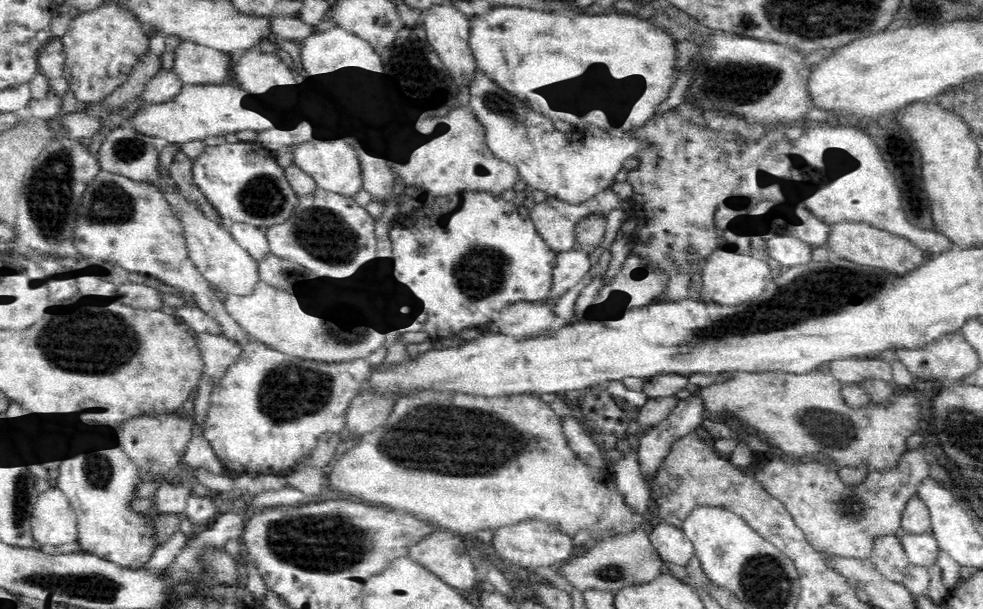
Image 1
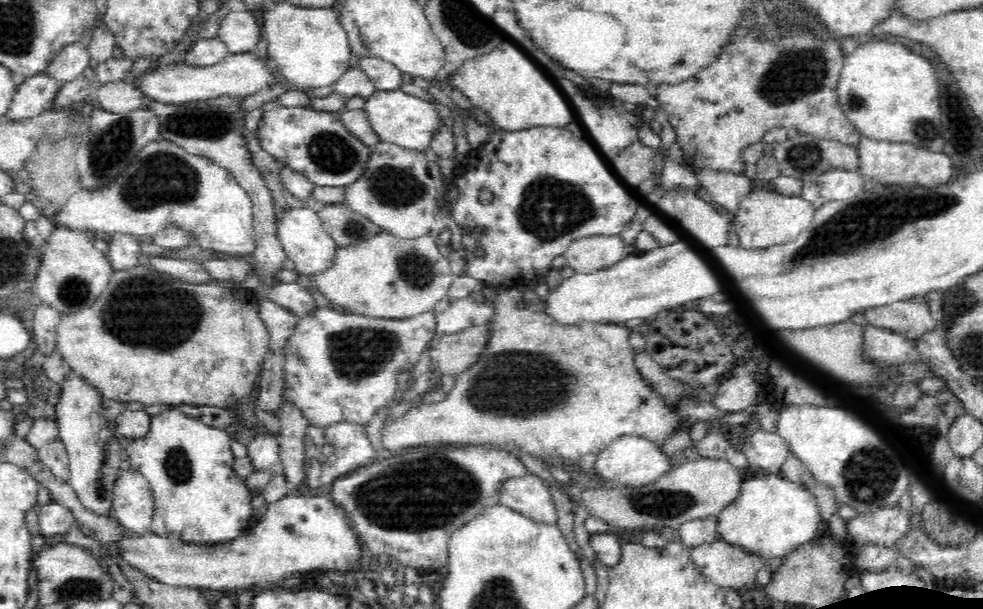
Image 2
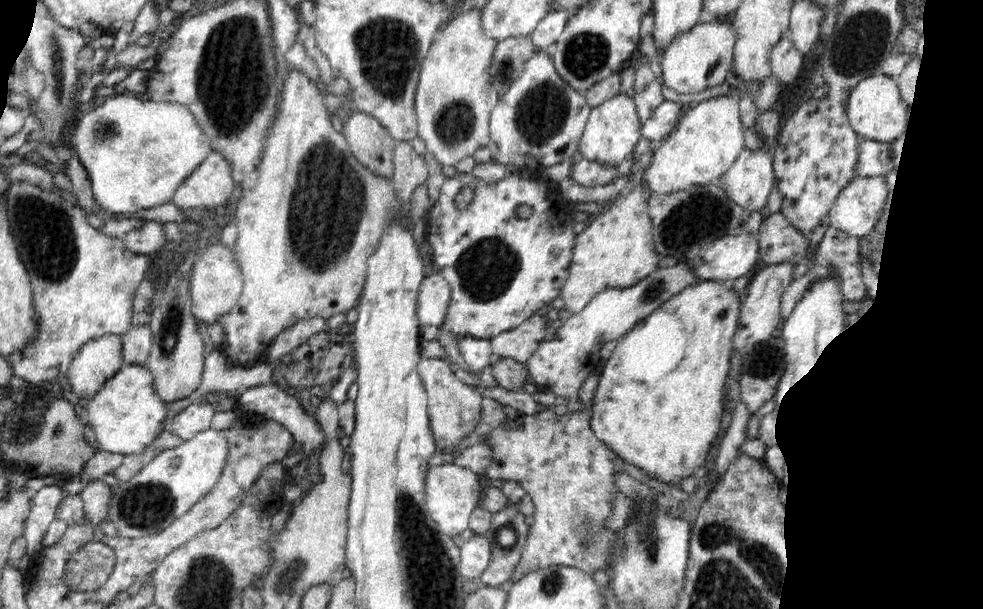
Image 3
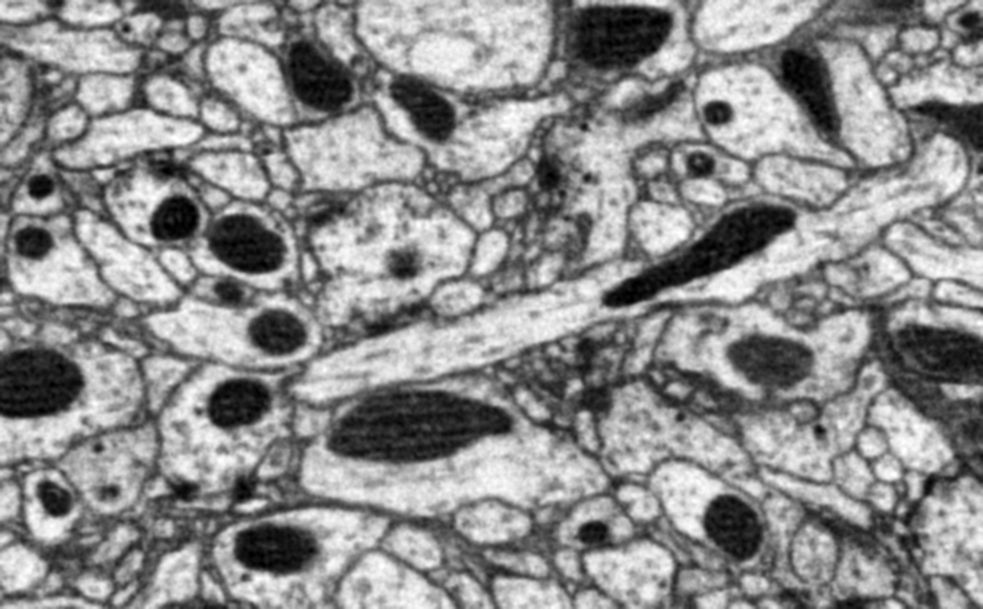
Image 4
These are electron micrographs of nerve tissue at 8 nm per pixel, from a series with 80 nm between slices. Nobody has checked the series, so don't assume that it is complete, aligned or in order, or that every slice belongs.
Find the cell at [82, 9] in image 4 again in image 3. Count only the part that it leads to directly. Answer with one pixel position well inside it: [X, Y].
[805, 22]

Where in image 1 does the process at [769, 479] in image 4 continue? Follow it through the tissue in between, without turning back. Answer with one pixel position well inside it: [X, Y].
[895, 601]

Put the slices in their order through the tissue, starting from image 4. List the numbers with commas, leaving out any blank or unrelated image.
4, 1, 3, 2

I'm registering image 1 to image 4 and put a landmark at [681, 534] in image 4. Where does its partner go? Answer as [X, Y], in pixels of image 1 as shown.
[712, 585]

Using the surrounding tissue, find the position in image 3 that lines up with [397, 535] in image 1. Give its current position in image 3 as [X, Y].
[235, 144]

